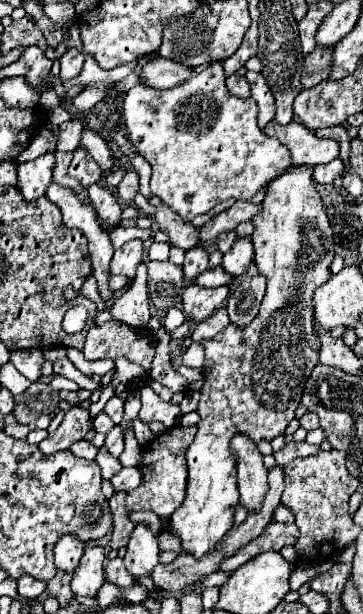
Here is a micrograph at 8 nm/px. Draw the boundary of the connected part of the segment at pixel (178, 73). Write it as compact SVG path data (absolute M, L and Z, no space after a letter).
M154 58L152 62L146 64L144 68L144 84L152 88L170 88L178 86L194 76L194 70L190 66L178 64L168 58Z

